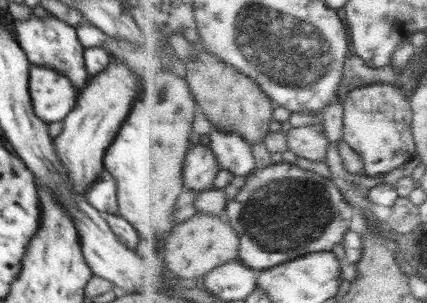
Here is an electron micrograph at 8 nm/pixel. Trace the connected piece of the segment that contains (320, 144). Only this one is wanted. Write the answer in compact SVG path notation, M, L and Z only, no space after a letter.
M320 113L312 125L292 128L287 132L290 150L298 157L307 157L314 161L328 159L328 147L331 139L326 130L326 115Z

